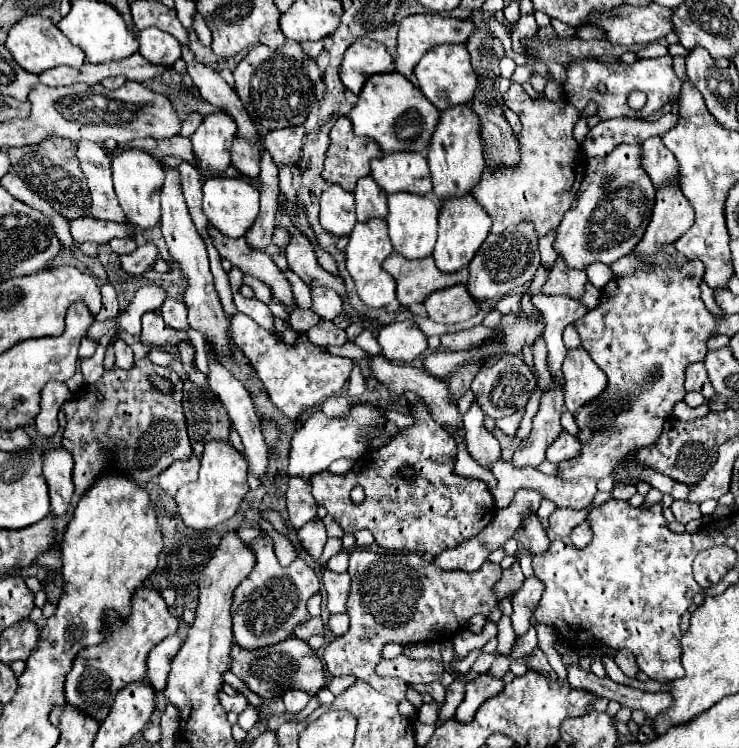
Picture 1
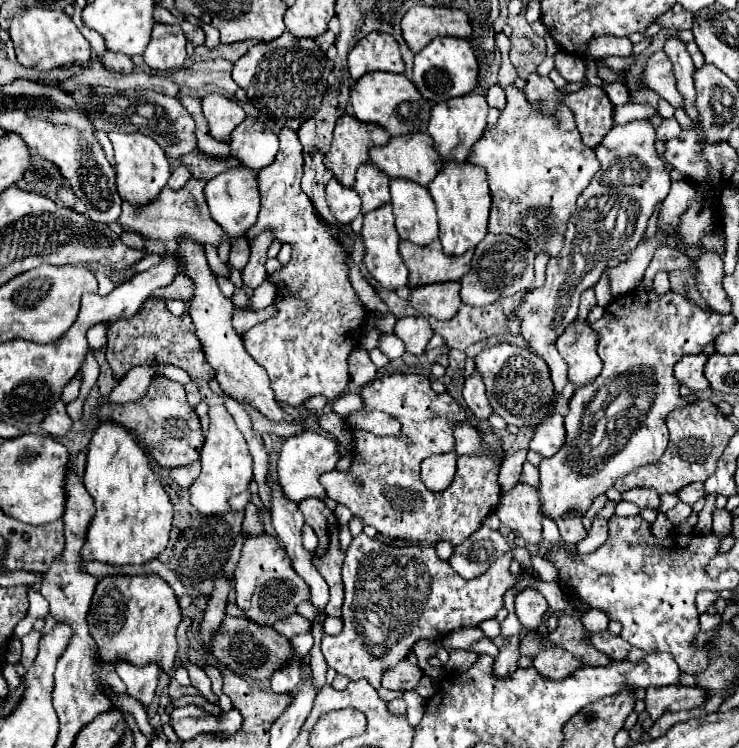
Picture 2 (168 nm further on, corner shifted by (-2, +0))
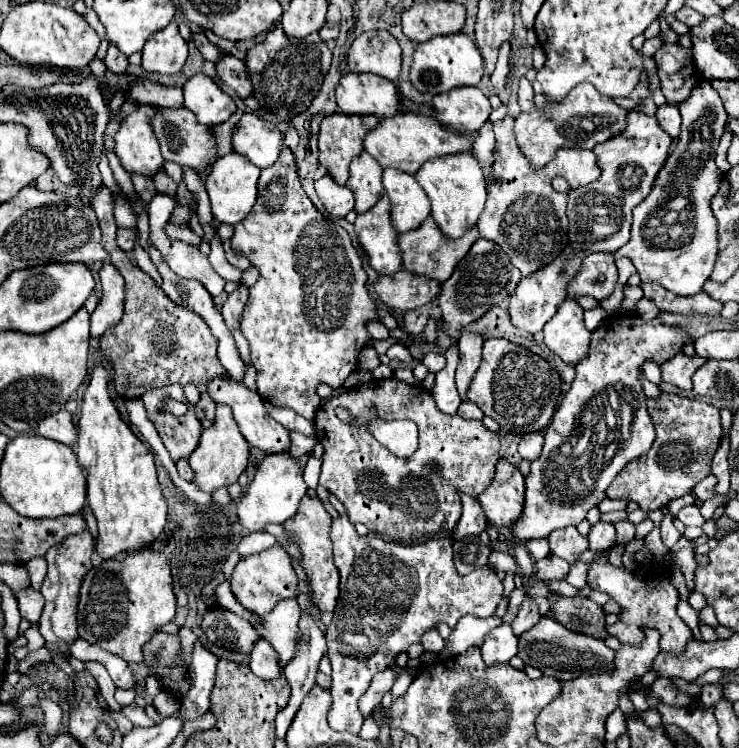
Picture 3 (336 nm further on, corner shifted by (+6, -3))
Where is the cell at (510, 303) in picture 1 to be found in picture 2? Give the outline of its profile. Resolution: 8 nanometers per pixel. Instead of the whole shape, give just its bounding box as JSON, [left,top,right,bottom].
[527,254,548,291]

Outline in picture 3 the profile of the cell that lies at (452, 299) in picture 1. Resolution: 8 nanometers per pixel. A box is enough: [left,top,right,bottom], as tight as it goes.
[374,269,440,313]

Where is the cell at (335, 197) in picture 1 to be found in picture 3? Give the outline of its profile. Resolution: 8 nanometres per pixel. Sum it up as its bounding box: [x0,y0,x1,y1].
[316,175,354,217]

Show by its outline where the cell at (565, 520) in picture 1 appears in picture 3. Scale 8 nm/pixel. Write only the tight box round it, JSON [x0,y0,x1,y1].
[548,527,588,563]

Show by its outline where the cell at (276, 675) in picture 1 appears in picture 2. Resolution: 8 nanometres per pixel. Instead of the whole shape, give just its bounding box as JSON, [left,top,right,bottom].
[212,616,292,680]

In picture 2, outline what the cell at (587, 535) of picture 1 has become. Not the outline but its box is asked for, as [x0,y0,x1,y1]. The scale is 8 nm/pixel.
[576,518,608,554]

